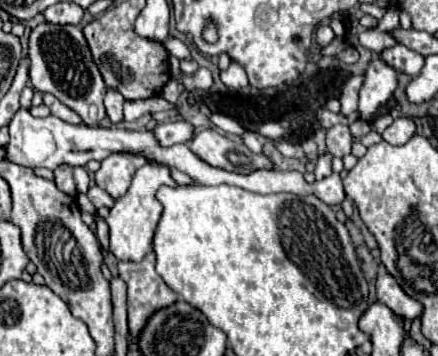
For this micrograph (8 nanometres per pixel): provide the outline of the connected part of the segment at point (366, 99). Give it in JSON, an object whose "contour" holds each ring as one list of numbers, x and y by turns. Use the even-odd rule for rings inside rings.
{"contour":[[372,57,366,69,366,81,360,89,358,111,360,119,370,121,380,105,384,105,398,85,398,71,390,67,384,59]]}

